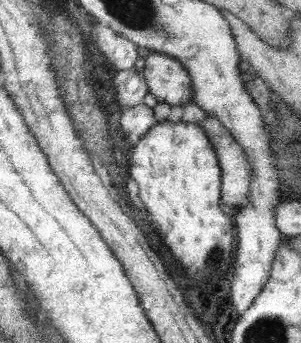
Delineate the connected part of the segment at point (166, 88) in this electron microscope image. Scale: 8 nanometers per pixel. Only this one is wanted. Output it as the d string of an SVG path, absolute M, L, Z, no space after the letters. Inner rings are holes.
M150 51L145 57L143 71L150 93L157 98L158 103L166 102L173 106L182 106L184 102L192 102L192 76L177 59L163 53Z

